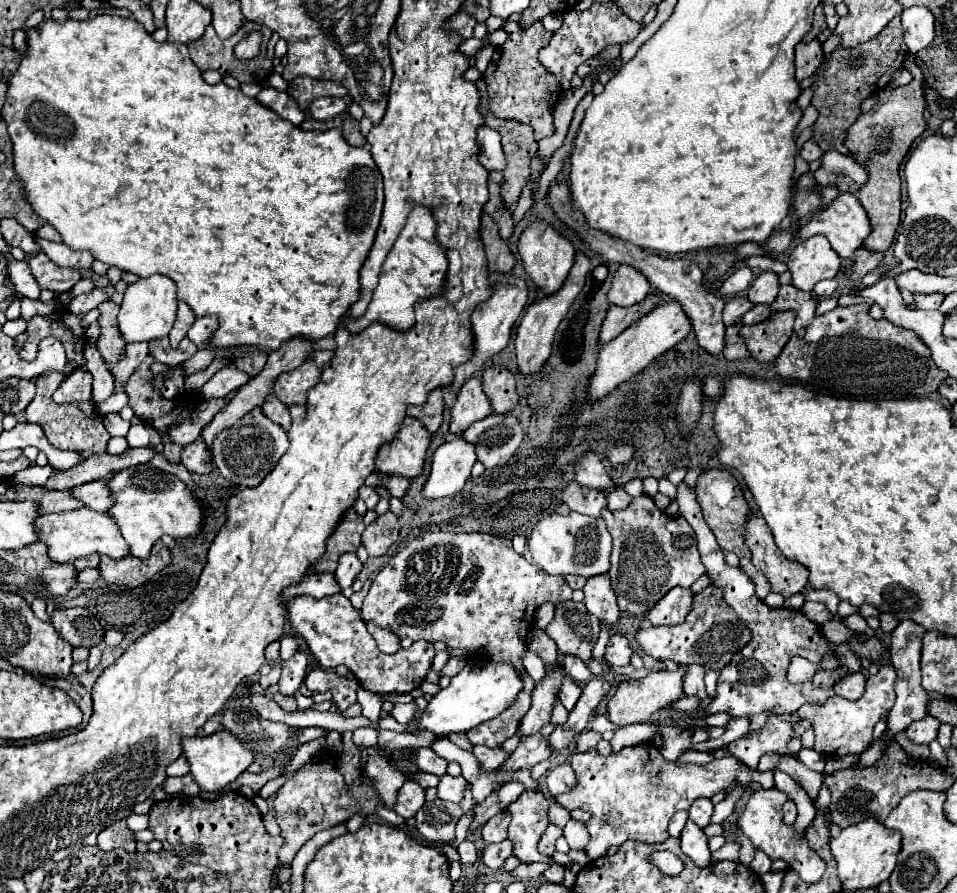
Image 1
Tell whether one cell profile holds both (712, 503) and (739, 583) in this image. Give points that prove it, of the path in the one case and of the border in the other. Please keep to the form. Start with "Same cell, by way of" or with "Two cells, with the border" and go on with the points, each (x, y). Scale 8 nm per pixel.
Two cells, with the border (695, 488), (697, 501), (701, 506), (705, 523), (707, 523), (713, 535), (715, 535), (717, 543), (724, 552)

